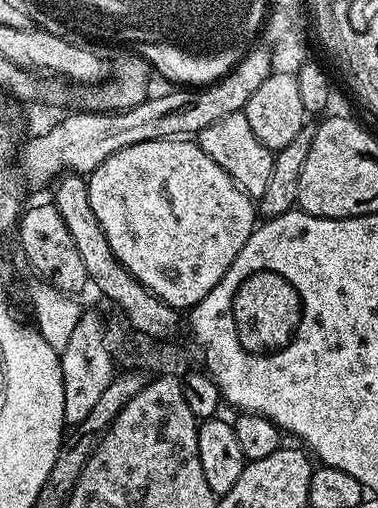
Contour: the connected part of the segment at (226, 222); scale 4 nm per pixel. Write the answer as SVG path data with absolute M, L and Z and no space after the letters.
M191 139L146 141L137 143L133 147L125 147L125 151L117 151L117 155L109 155L109 159L101 163L101 167L97 167L89 174L87 190L89 204L93 207L93 215L97 215L97 223L101 223L101 231L105 231L105 239L109 241L113 255L147 290L180 311L190 310L192 305L203 301L205 295L213 291L213 287L217 287L225 271L229 271L233 259L237 259L241 247L245 247L249 235L255 230L257 224L256 202L239 189L237 183L233 183L233 179L229 179L229 175L225 175L225 171L221 171L221 167L217 167L217 163L213 163L213 159L209 159L209 155L205 155L205 151L201 151L199 144Z

